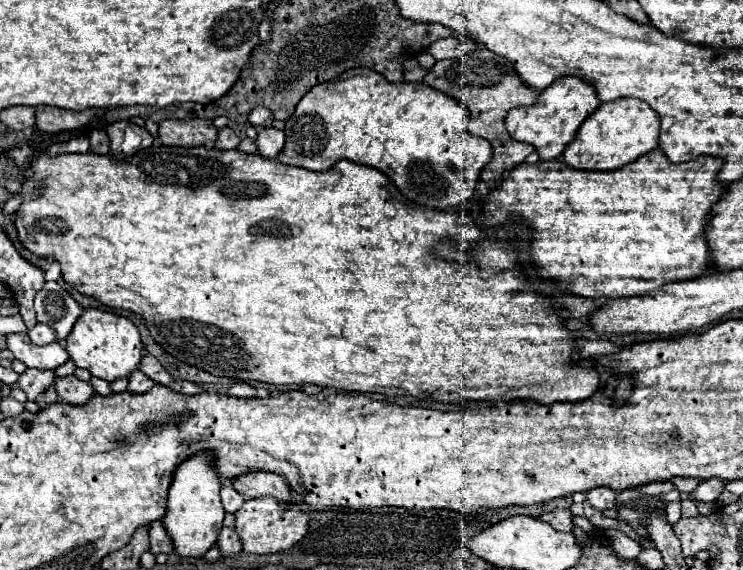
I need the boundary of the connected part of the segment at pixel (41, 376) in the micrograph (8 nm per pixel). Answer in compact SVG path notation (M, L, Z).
M27 369L19 377L19 385L25 391L27 401L35 401L53 381L55 381L53 371L39 371L39 369Z

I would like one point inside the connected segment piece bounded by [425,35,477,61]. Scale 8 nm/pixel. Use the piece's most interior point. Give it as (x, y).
(450, 47)

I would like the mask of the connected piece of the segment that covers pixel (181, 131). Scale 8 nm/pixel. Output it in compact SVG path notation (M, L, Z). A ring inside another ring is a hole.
M165 119L159 123L157 137L169 147L199 147L215 141L217 129L205 119Z

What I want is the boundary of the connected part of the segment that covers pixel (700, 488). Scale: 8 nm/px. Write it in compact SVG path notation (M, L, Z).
M705 479L705 481L699 481L699 485L689 493L689 499L693 501L699 501L699 503L711 503L715 501L721 491L723 491L723 481L719 479Z

